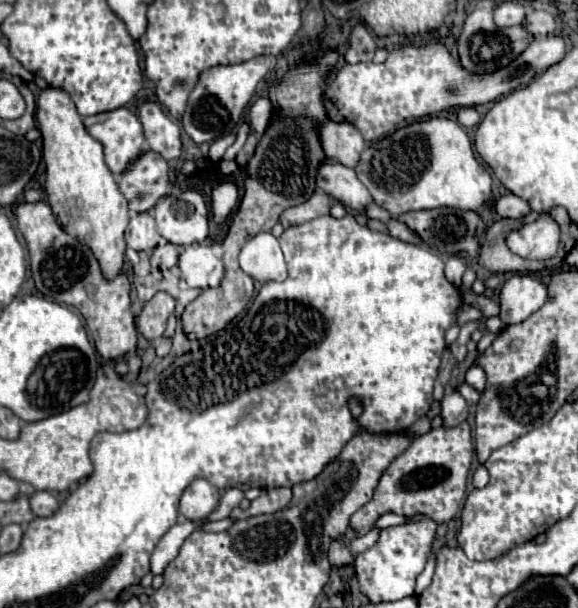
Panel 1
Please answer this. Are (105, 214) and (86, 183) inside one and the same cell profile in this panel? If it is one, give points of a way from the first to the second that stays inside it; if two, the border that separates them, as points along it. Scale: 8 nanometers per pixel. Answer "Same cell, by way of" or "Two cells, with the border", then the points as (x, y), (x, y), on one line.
Same cell, by way of (99, 199)

